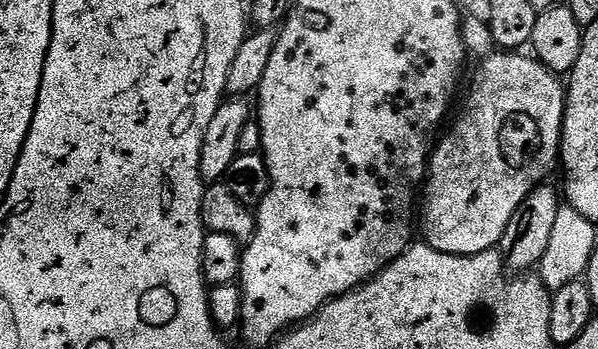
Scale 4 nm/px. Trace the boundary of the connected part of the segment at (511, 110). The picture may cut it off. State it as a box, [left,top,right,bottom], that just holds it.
[419,51,566,257]

